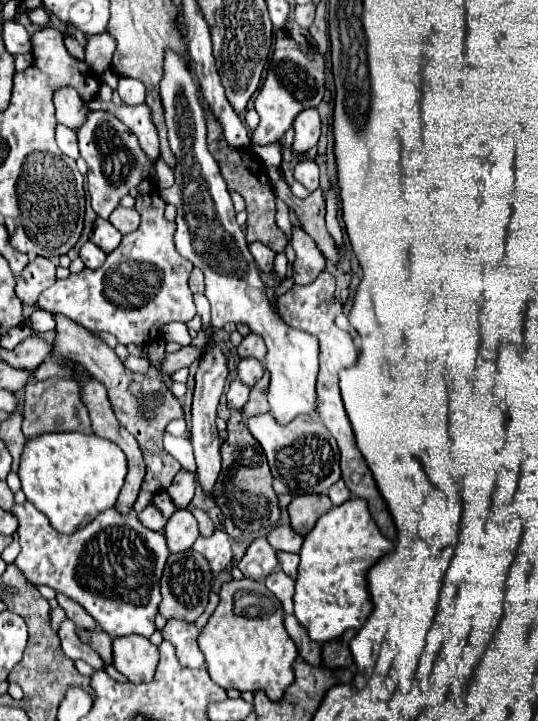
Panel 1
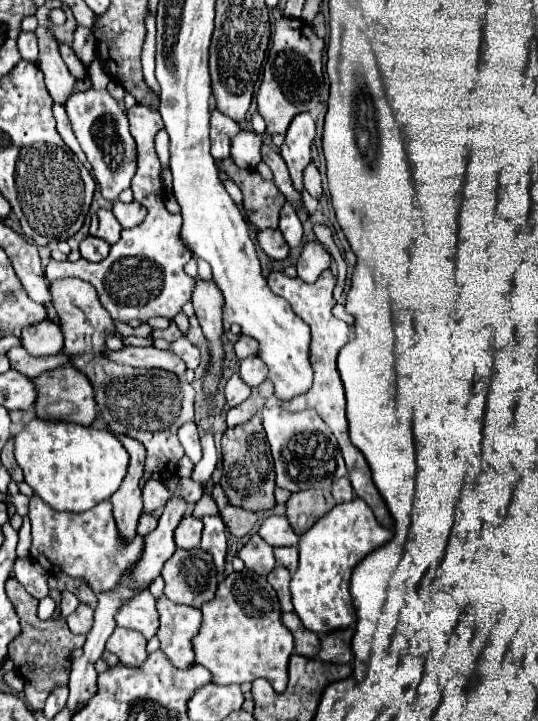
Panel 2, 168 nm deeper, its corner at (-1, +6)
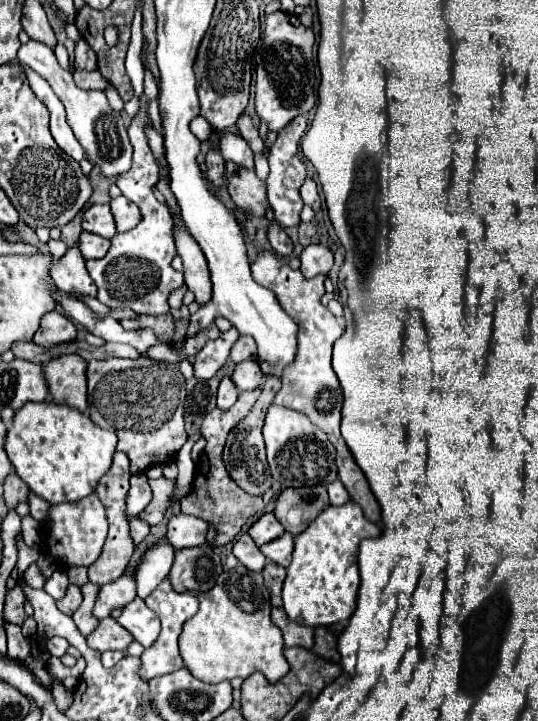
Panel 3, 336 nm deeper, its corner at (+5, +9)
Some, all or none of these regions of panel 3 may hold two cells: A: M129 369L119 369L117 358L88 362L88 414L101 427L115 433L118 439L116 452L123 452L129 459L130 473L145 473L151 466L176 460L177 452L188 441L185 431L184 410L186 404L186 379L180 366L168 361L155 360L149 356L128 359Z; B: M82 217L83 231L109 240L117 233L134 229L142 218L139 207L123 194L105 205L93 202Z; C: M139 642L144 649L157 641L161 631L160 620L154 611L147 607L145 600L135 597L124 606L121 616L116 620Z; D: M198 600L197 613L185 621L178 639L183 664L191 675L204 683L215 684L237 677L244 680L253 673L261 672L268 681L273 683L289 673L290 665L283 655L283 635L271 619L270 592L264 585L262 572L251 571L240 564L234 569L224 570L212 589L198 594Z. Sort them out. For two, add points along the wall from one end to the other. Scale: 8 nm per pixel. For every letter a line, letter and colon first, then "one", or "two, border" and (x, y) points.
A: one
B: two, border (108, 201), (115, 229), (118, 232)
C: one
D: one

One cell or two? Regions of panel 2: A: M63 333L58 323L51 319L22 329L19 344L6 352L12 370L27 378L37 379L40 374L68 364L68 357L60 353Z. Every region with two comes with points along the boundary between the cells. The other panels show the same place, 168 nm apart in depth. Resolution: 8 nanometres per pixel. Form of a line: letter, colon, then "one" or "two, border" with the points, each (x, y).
A: two, border (19, 343), (32, 355), (44, 356), (59, 353)

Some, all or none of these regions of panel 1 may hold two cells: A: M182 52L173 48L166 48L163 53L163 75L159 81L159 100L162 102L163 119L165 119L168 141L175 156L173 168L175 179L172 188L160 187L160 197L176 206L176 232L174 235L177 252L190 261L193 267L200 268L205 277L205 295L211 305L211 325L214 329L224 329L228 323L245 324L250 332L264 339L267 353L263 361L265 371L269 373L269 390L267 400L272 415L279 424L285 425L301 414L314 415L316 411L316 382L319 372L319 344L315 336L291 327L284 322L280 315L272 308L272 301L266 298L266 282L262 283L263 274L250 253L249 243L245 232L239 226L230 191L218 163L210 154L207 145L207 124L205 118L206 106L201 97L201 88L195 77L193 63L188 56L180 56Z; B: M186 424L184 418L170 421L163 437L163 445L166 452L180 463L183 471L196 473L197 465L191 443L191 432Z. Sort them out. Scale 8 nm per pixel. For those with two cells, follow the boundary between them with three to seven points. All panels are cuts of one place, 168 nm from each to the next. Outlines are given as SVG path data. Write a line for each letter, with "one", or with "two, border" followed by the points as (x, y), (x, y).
A: one
B: two, border (166, 431), (172, 435), (190, 440)

